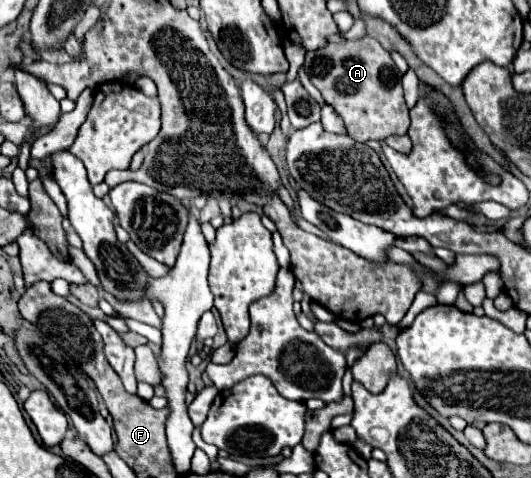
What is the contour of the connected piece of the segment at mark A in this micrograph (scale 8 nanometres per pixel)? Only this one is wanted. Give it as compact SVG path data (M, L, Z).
M364 36L344 44L326 44L314 52L306 52L302 68L310 76L310 82L322 92L326 104L344 120L348 134L356 142L382 140L408 132L410 116L402 94L402 72L378 40Z

